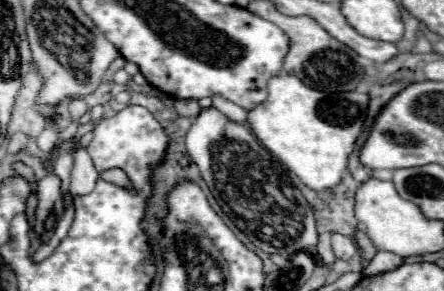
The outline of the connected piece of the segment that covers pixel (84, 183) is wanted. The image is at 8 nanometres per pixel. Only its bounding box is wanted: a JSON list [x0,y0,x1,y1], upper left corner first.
[71,141,99,195]

